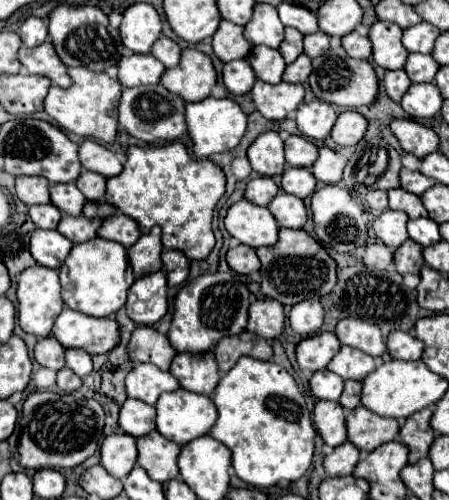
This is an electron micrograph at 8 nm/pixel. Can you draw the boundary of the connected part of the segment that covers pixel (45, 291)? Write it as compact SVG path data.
M41 265L25 269L19 275L17 299L21 329L37 337L51 335L53 323L65 307L59 293L59 273Z

